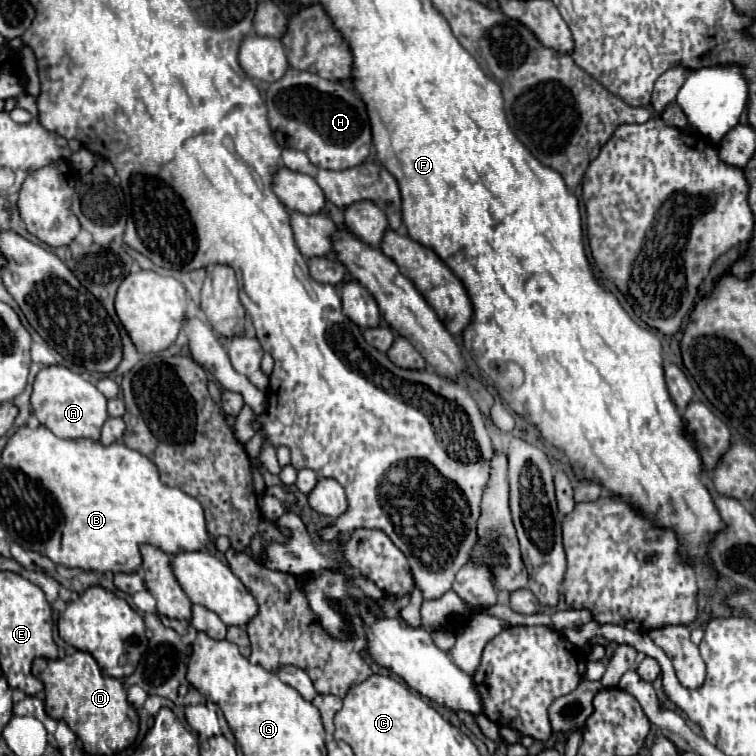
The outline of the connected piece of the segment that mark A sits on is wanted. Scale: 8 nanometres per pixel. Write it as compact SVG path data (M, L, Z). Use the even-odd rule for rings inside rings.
M46 366L36 374L32 388L32 412L42 426L60 438L100 438L100 426L108 420L106 398L100 390L66 366Z

